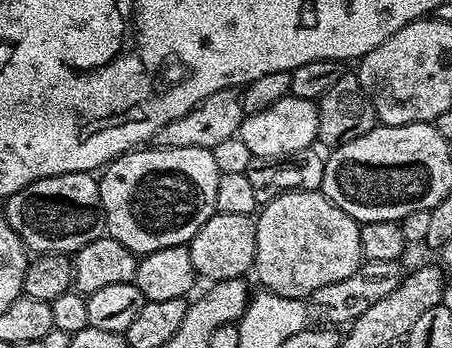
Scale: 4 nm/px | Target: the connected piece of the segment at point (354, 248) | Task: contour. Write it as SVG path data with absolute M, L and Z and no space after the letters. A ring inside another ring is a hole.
M291 191L259 208L256 220L256 265L259 286L287 299L307 300L318 289L350 277L364 259L360 224L320 191Z

